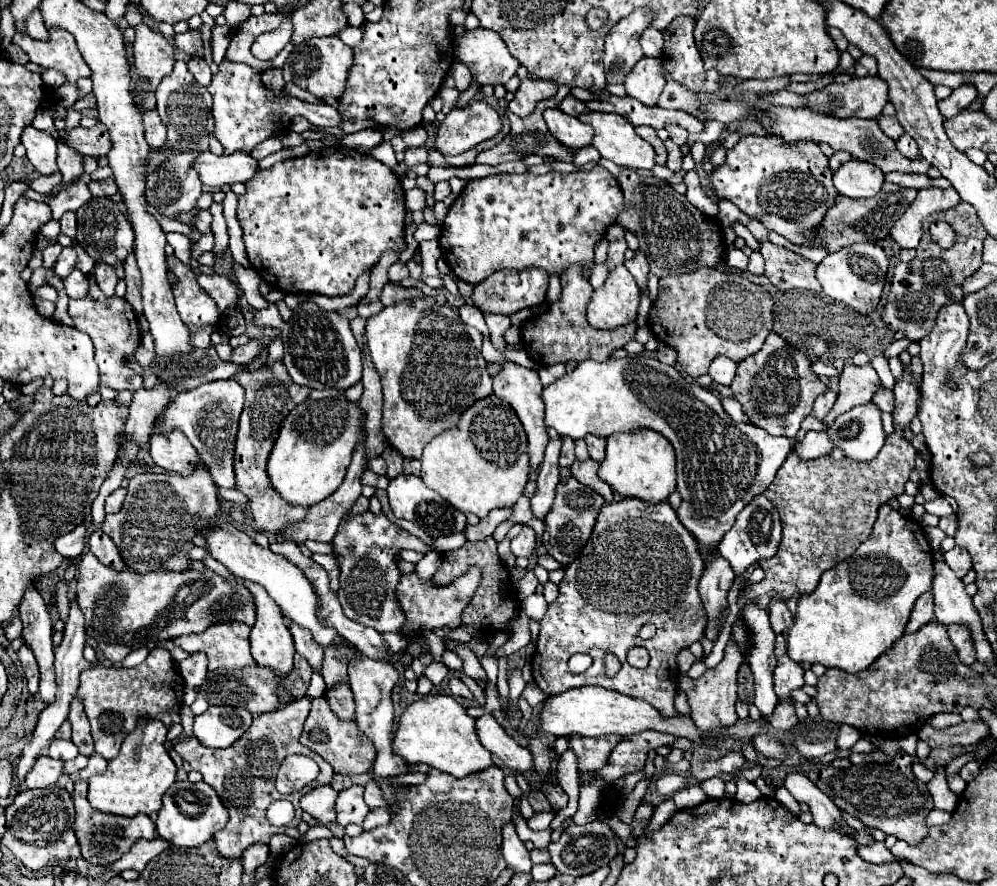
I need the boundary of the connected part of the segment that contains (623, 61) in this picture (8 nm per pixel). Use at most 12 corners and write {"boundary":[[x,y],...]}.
{"boundary":[[638,8],[606,36],[608,84],[624,84],[644,56],[652,12]]}

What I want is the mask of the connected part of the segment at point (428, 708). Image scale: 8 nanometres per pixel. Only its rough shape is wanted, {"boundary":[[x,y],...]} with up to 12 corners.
{"boundary":[[452,696],[412,702],[394,752],[456,778],[492,754]]}

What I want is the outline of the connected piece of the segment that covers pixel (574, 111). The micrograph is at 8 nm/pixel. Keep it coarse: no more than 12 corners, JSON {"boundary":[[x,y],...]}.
{"boundary":[[566,96],[560,106],[562,112],[578,116],[586,112],[586,104],[574,96]]}

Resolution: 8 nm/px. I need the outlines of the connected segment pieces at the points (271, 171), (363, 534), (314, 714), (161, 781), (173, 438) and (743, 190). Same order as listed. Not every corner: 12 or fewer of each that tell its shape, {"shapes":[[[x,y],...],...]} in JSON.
{"shapes":[[[332,146],[238,202],[248,260],[286,294],[350,294],[406,250],[404,188]],[[372,512],[342,522],[338,598],[346,618],[382,634],[406,624],[396,554],[426,544]],[[312,700],[300,744],[336,774],[372,772],[374,744]],[[140,720],[88,802],[116,816],[154,814],[176,782],[168,728]],[[178,430],[150,434],[150,456],[164,470],[190,474],[200,462]],[[744,136],[710,180],[798,246],[834,206],[818,144]]]}

